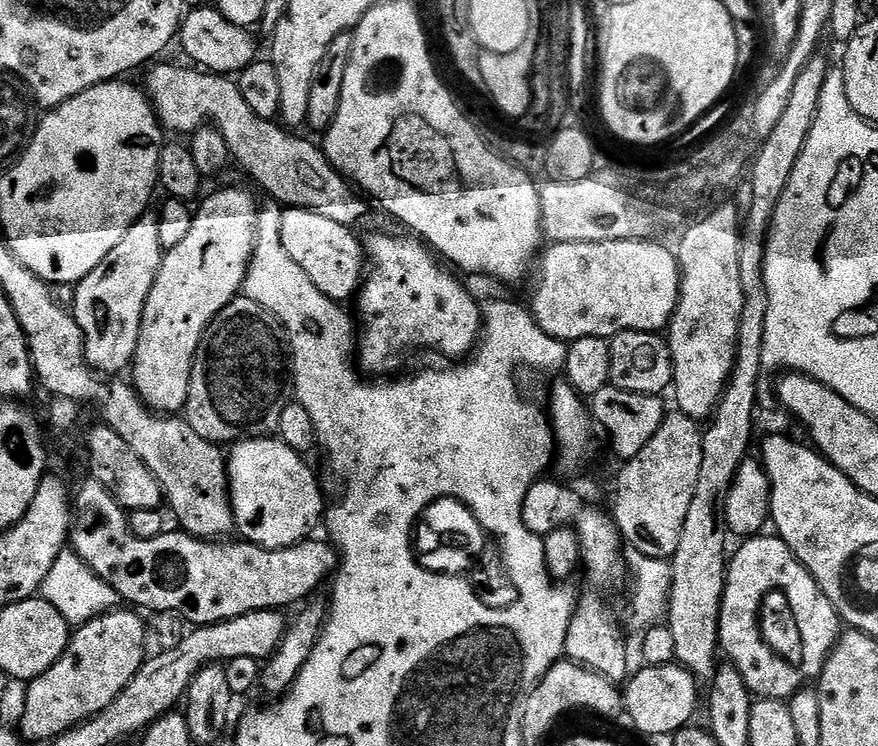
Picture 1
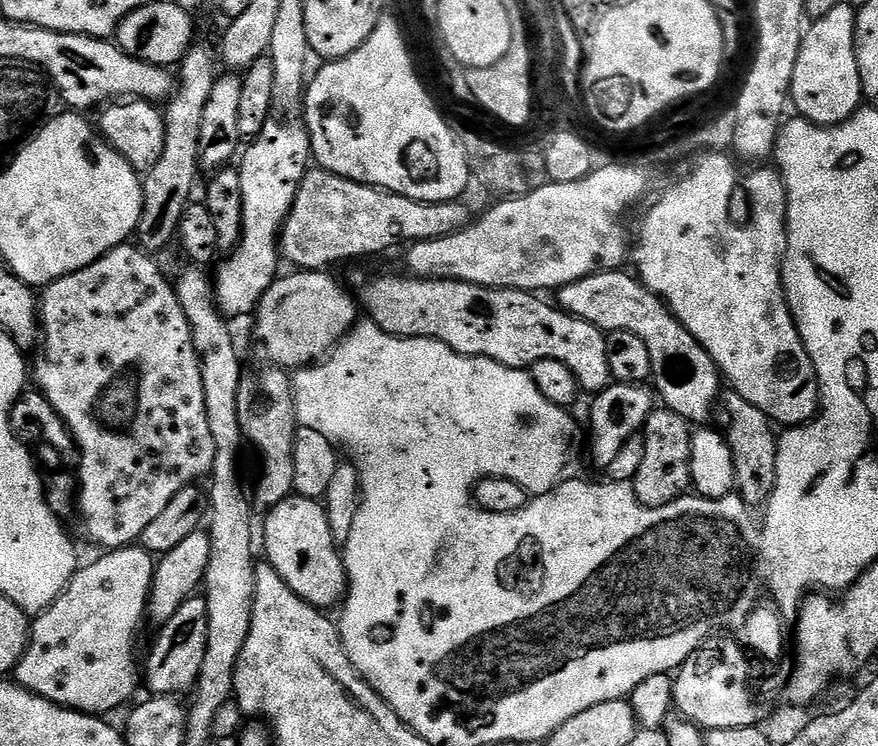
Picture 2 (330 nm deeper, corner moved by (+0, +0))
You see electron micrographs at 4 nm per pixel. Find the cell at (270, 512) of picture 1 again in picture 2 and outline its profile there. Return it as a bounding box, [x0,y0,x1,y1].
[264,494,348,610]

